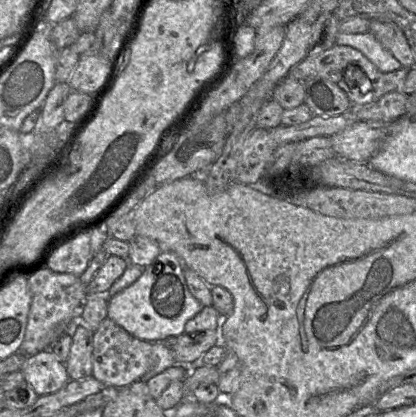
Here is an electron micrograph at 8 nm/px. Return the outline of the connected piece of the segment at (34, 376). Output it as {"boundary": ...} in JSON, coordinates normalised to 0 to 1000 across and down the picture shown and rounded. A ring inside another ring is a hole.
{"boundary":[[[123,839],[65,854],[50,892],[91,950],[132,942],[168,911],[156,873]]]}

